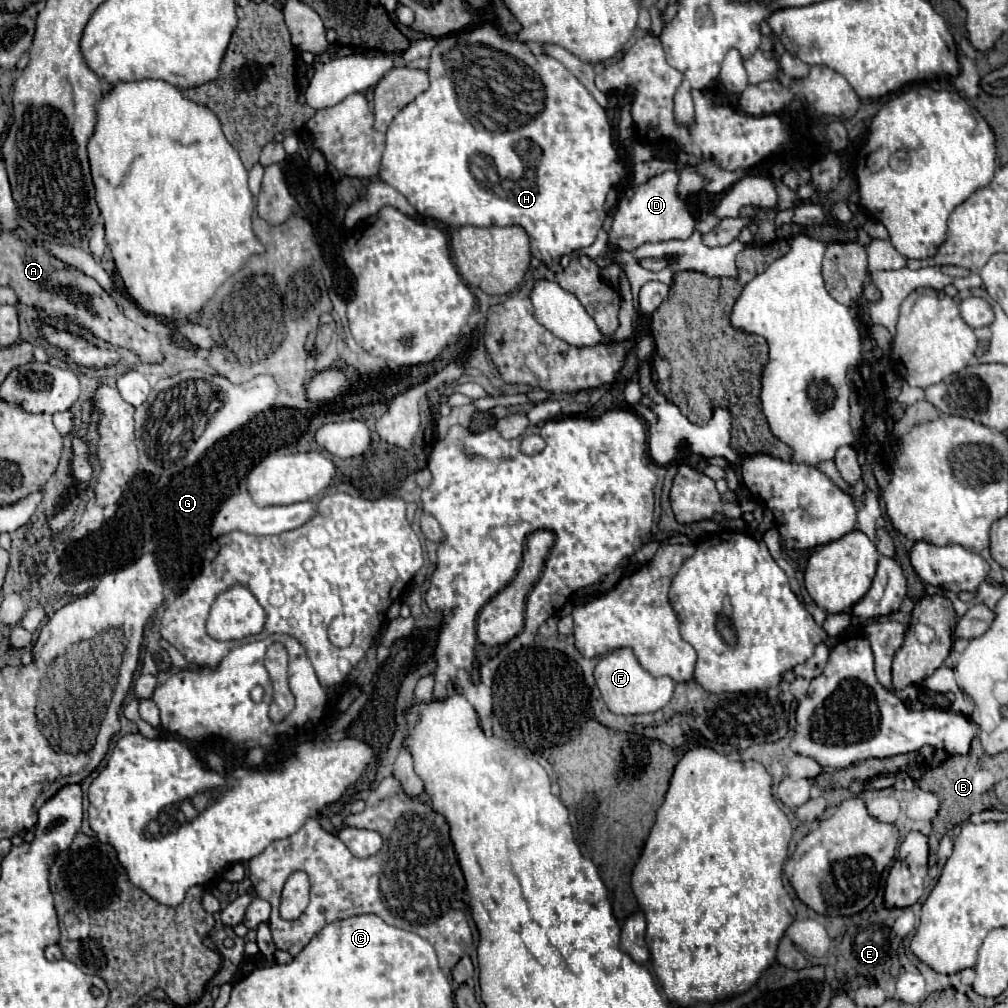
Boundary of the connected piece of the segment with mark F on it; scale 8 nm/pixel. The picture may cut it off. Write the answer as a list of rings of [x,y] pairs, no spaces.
[[[619,648],[611,654],[603,656],[595,666],[595,682],[599,692],[613,714],[649,714],[661,710],[665,704],[671,702],[675,692],[675,682],[665,678],[655,678],[647,670],[641,668],[631,648]]]

